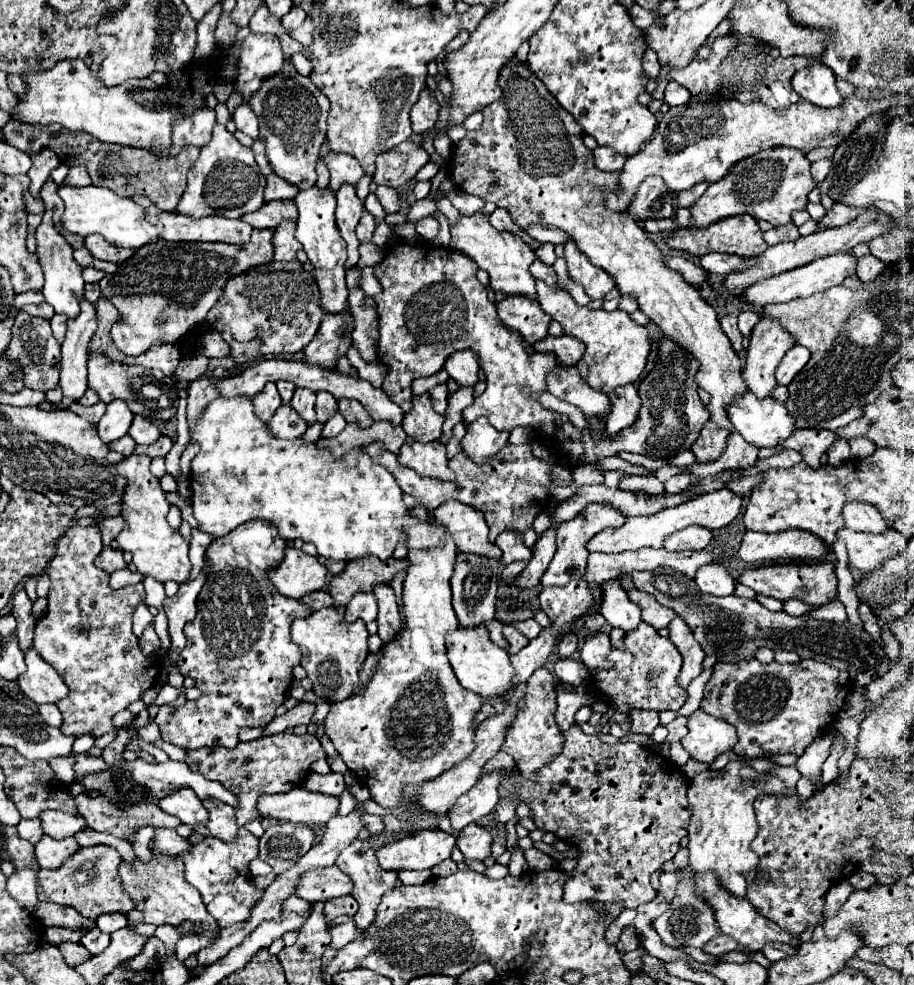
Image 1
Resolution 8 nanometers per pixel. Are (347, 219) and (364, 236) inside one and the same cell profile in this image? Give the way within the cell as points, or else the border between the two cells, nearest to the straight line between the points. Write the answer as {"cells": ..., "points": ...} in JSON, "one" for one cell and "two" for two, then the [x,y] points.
{"cells":"two","points":[[362,243],[357,238],[356,227],[358,226],[359,220],[362,216],[362,211],[364,209]]}

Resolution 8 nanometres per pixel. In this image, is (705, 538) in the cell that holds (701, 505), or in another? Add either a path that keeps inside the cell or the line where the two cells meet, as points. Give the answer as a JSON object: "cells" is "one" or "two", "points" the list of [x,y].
{"cells":"two","points":[[663,547],[664,539],[669,534],[689,526],[702,526],[712,531]]}

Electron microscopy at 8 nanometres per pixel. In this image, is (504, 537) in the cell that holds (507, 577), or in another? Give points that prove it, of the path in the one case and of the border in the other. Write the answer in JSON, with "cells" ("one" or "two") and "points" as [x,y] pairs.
{"cells":"two","points":[[502,566],[508,566],[509,564],[517,563],[518,561],[528,561]]}

